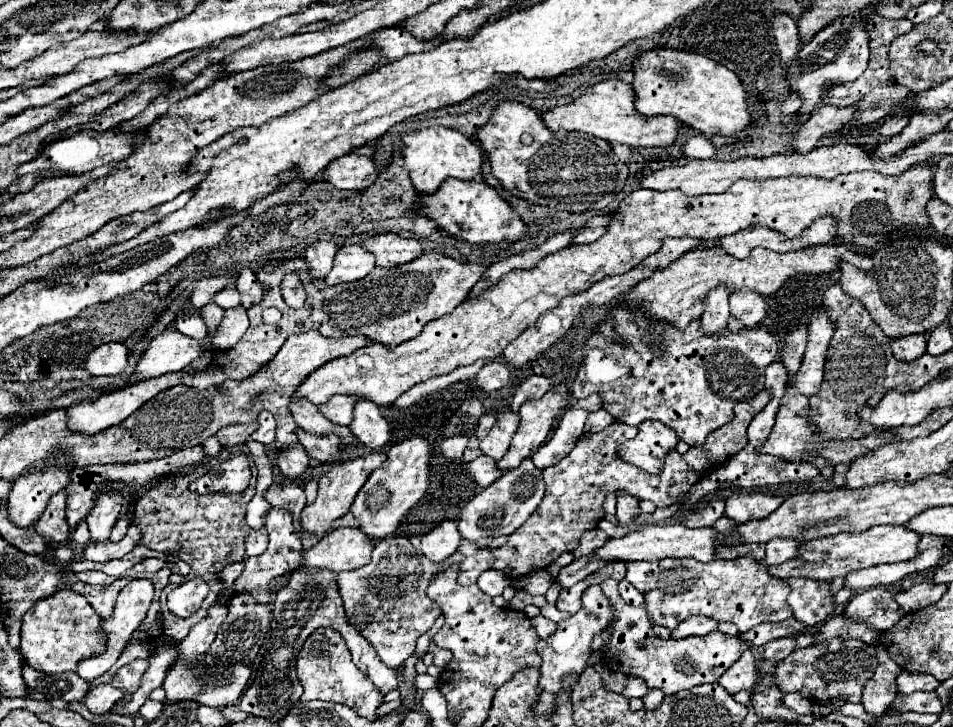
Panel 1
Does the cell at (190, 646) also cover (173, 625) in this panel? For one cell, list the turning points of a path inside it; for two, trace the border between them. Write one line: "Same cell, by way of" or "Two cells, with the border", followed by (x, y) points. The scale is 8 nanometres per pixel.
Two cells, with the border (176, 642), (184, 640), (190, 633), (192, 626), (195, 626), (207, 616), (208, 608), (217, 599)

